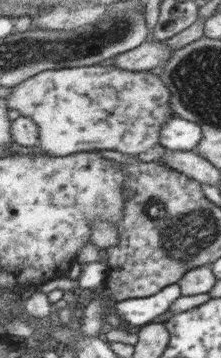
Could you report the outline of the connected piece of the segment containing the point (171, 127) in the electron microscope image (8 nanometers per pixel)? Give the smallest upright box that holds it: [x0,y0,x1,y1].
[158,116,202,150]

